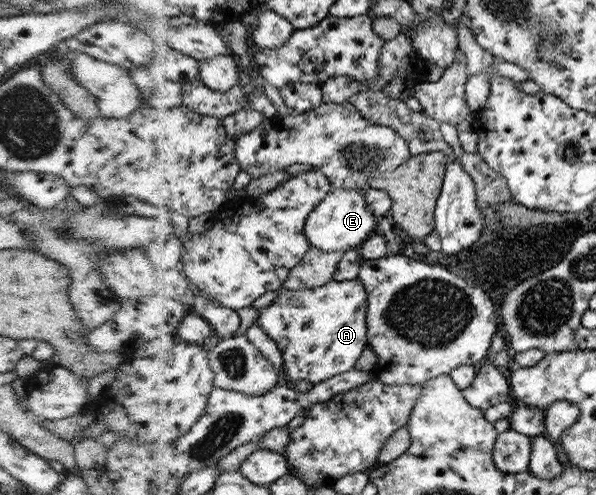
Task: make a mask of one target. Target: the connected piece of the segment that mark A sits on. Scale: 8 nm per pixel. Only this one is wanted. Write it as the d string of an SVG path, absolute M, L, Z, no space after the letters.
M361 278L347 281L333 280L321 287L297 291L283 288L273 305L261 309L261 314L255 324L261 324L266 333L284 351L286 377L290 379L292 387L305 380L317 385L332 377L353 371L357 361L365 353L365 349L370 347L369 304L369 292Z

